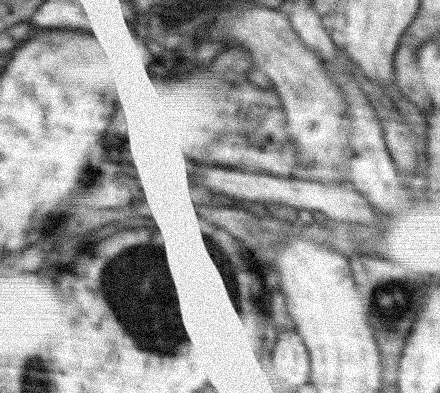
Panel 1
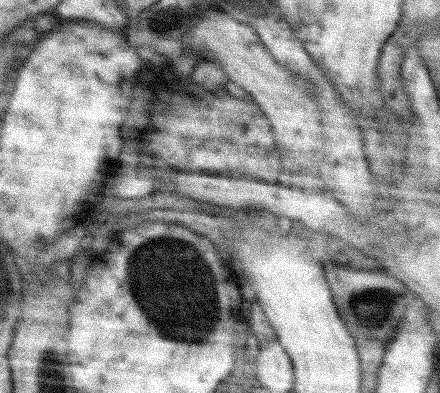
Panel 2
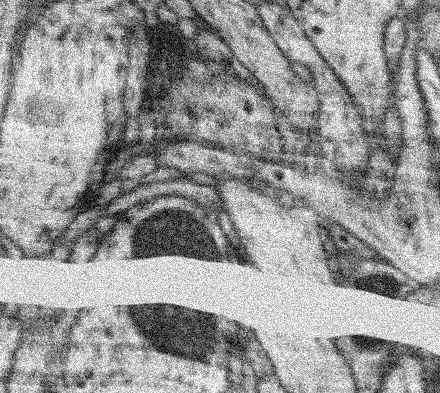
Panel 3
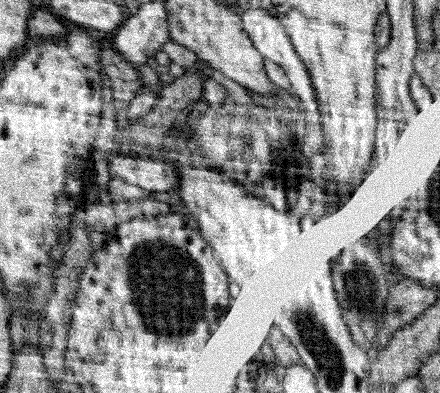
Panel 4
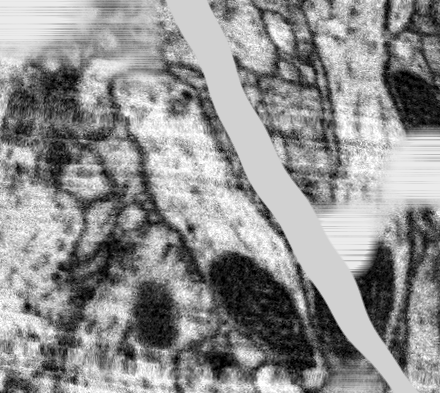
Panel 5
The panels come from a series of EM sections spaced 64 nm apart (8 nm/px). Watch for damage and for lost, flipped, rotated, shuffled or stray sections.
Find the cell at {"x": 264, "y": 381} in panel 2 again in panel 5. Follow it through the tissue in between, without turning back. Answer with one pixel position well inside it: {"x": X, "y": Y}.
{"x": 275, "y": 383}

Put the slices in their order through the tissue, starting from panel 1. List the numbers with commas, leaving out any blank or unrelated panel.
1, 2, 3, 4, 5

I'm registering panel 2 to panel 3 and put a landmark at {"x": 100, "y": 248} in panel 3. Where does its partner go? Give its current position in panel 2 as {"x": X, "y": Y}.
{"x": 97, "y": 270}

